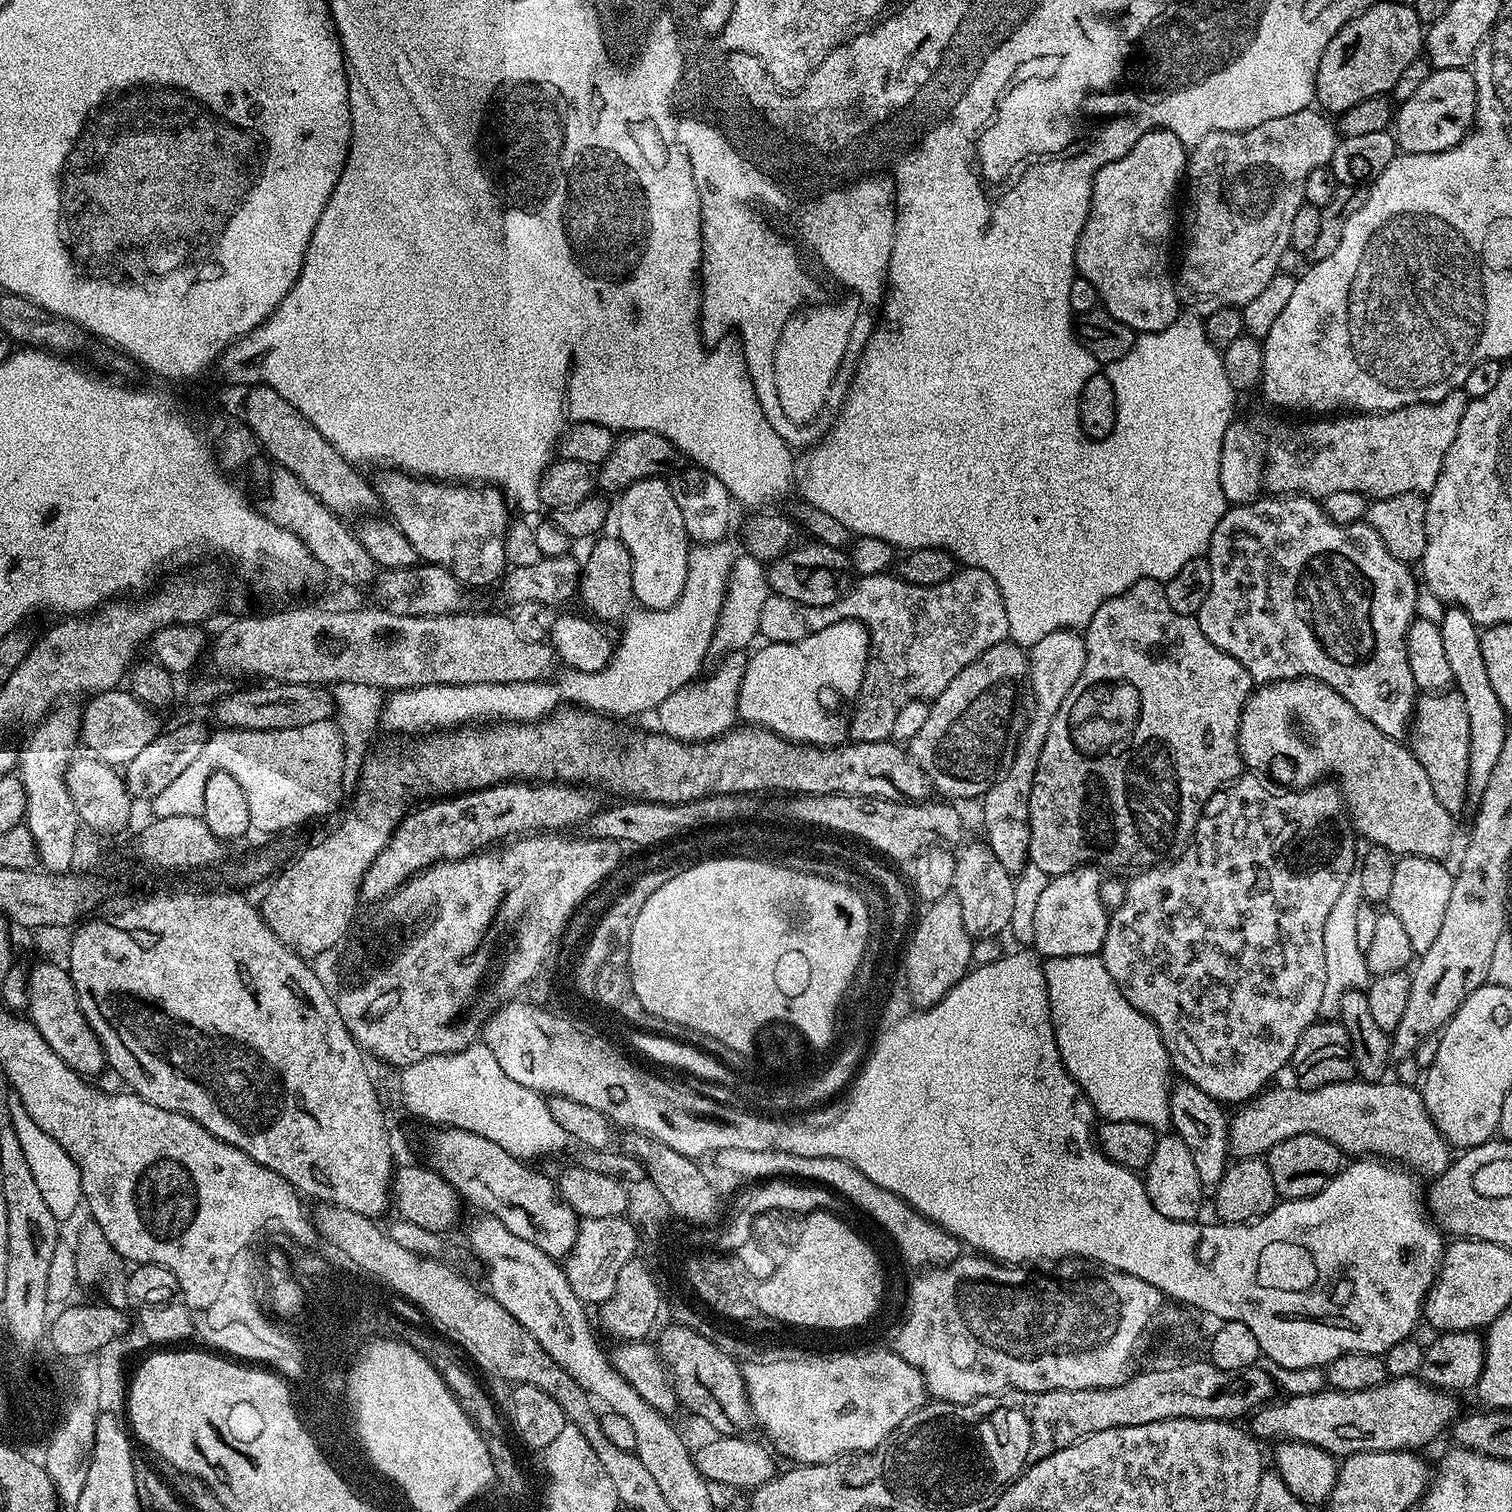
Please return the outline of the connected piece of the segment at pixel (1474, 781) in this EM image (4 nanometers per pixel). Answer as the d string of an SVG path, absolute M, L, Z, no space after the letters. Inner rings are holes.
M1448 606L1443 610L1444 617L1439 617L1438 620L1442 630L1442 643L1446 649L1446 658L1450 661L1452 683L1455 691L1460 693L1462 702L1466 702L1466 718L1470 718L1468 794L1469 797L1479 798L1486 790L1486 782L1490 782L1490 774L1494 774L1494 766L1498 766L1498 757L1502 755L1502 746L1510 730L1510 716L1505 712L1502 702L1498 702L1498 694L1494 694L1490 678L1486 675L1486 662L1482 662L1480 645L1481 629L1470 618L1470 614L1466 614L1464 608Z

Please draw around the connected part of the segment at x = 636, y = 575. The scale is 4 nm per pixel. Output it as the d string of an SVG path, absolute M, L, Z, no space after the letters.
M663 477L640 479L622 492L617 500L616 532L631 556L633 599L647 611L672 608L688 577L690 541L671 483Z

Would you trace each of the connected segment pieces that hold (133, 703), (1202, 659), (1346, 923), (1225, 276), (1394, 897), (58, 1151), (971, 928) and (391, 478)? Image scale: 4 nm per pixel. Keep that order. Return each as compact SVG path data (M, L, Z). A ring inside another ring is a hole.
M113 690L97 692L85 708L82 708L80 717L80 737L83 747L91 755L97 756L102 762L113 766L123 766L139 754L149 742L160 735L162 725L155 711L132 695L131 691Z
M1139 580L1122 594L1102 602L1097 613L1090 618L1090 622L1083 629L1082 646L1086 650L1086 662L1079 672L1075 673L1068 693L1059 697L1057 704L1060 705L1057 706L1056 712L1051 713L1052 725L1040 751L1038 770L1034 774L1034 782L1028 795L1028 825L1030 826L1028 859L1031 864L1038 866L1041 874L1048 878L1073 872L1075 868L1085 867L1078 860L1082 856L1080 836L1086 836L1086 816L1082 814L1082 810L1090 808L1090 812L1094 812L1094 818L1104 818L1108 816L1108 812L1120 812L1120 806L1128 806L1128 790L1132 796L1142 796L1142 806L1146 812L1164 812L1164 800L1180 800L1182 810L1186 804L1188 812L1196 808L1203 813L1206 801L1241 775L1240 743L1236 741L1236 735L1240 729L1240 715L1244 709L1244 703L1254 691L1254 681L1246 670L1246 666L1242 666L1238 658L1218 650L1218 646L1214 646L1214 642L1210 642L1206 634L1202 634L1195 616L1183 616L1170 610L1170 602L1166 602L1164 584L1158 580Z
M1349 882L1346 886L1342 886L1342 894L1338 894L1338 902L1334 902L1330 915L1326 918L1326 927L1322 929L1322 942L1326 953L1326 990L1322 993L1321 1017L1335 1017L1347 992L1355 988L1367 989L1370 983L1365 952L1357 943L1357 911L1363 900L1360 883Z
M1311 107L1303 108L1298 110L1298 114L1286 114L1286 118L1274 118L1270 122L1262 122L1262 126L1254 126L1250 130L1245 132L1209 132L1199 144L1195 145L1191 149L1188 158L1188 170L1186 173L1186 196L1188 192L1188 204L1192 209L1188 212L1188 245L1184 248L1184 257L1181 258L1180 264L1178 260L1178 291L1185 301L1193 300L1197 304L1195 307L1197 309L1204 308L1203 310L1211 310L1213 308L1240 308L1243 305L1248 304L1254 298L1258 298L1258 294L1262 294L1262 290L1266 290L1266 286L1270 283L1273 278L1275 278L1281 271L1280 259L1284 256L1284 251L1287 253L1289 251L1290 245L1288 239L1290 238L1290 226L1294 223L1294 214L1298 214L1300 207L1306 202L1304 199L1304 191L1306 190L1306 178L1310 178L1310 174L1314 170L1318 170L1319 167L1324 165L1329 165L1331 162L1332 155L1338 143L1338 129L1337 125L1333 123L1331 119L1323 111L1315 110L1312 112Z
M1402 856L1399 857L1394 866L1394 878L1390 885L1390 894L1386 901L1387 911L1394 914L1394 918L1402 921L1402 926L1410 937L1410 946L1413 953L1419 954L1430 950L1430 946L1438 938L1442 922L1446 919L1446 905L1450 902L1450 890L1452 889L1453 869L1447 868L1447 863L1422 858L1421 856Z
M15 1098L9 1099L10 1114L12 1115L12 1125L18 1134L18 1142L22 1144L22 1151L26 1154L26 1162L30 1162L30 1171L34 1174L34 1183L37 1184L39 1192L42 1194L46 1206L50 1206L50 1214L54 1214L57 1222L65 1222L76 1212L76 1207L81 1207L84 1191L80 1185L80 1167L76 1161L70 1158L70 1154L62 1147L57 1140L52 1138L50 1134L46 1134L38 1127L35 1122L26 1114L26 1110L22 1106L22 1102Z
M965 843L959 849L961 852L955 853L956 865L951 889L958 898L958 906L962 906L962 926L973 938L998 935L1011 922L1018 908L1014 898L1017 885L1012 881L1013 877L998 862L998 858L994 858L987 843L979 843Z
M384 470L374 480L374 487L380 496L380 503L388 512L393 524L414 546L417 557L425 565L445 568L465 587L482 588L505 575L508 563L505 558L504 533L510 523L508 502L504 494L494 486L473 486L470 484L451 484L431 478L409 476L407 472Z

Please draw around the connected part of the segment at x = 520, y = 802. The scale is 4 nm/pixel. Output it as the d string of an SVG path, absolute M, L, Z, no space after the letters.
M508 781L505 784L494 784L486 788L477 788L473 792L459 793L451 797L436 798L425 808L409 811L398 827L392 832L391 838L384 848L374 858L372 865L360 880L359 899L377 900L383 902L392 892L397 892L408 881L408 877L416 876L425 868L430 868L441 860L462 860L467 856L489 847L491 844L526 834L536 832L554 832L564 830L566 826L581 825L597 811L593 796L587 789L563 782L531 782Z

